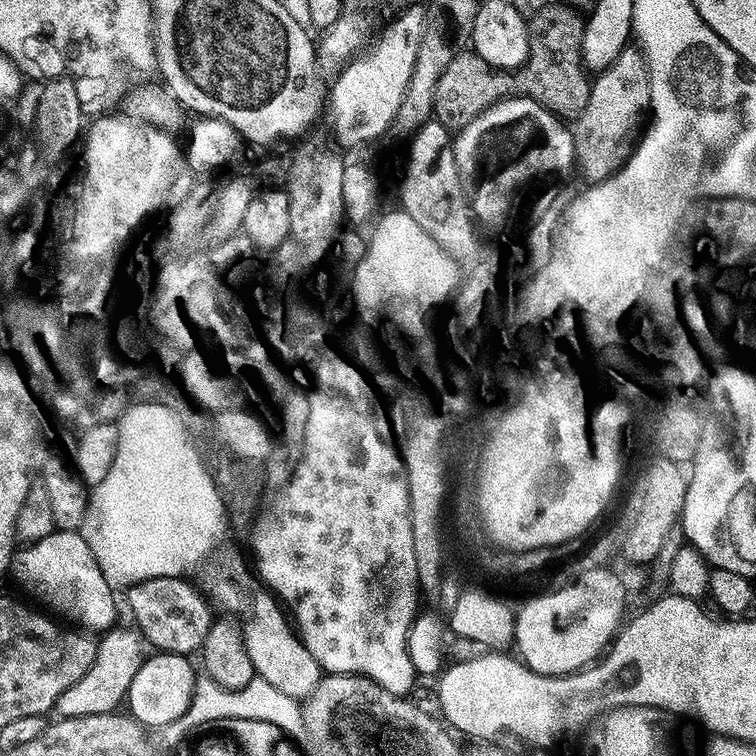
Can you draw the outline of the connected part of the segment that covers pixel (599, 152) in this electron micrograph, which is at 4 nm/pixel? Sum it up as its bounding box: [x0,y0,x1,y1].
[571,46,650,182]

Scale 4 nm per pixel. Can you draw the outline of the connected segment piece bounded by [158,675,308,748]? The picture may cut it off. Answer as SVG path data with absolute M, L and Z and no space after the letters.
M208 676L197 677L195 692L191 696L191 702L174 722L158 730L164 745L172 748L178 745L196 727L208 725L219 720L229 720L230 717L246 718L247 720L270 722L271 725L278 726L281 733L290 737L297 743L305 743L308 735L302 722L301 703L290 695L282 694L280 690L271 686L265 679L253 677L251 682L237 691L226 690L225 687L218 686L216 682Z

